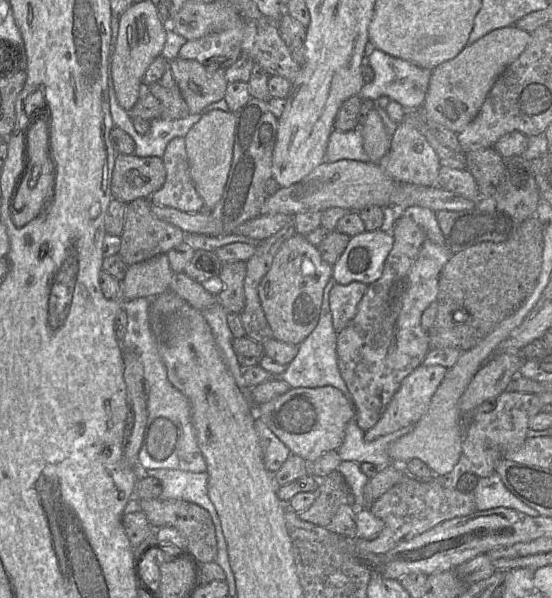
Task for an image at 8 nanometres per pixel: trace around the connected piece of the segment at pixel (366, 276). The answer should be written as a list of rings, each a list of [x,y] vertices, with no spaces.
[[[364,231],[351,237],[345,251],[334,263],[332,279],[341,285],[358,281],[369,285],[378,280],[384,270],[394,243],[391,231]]]

